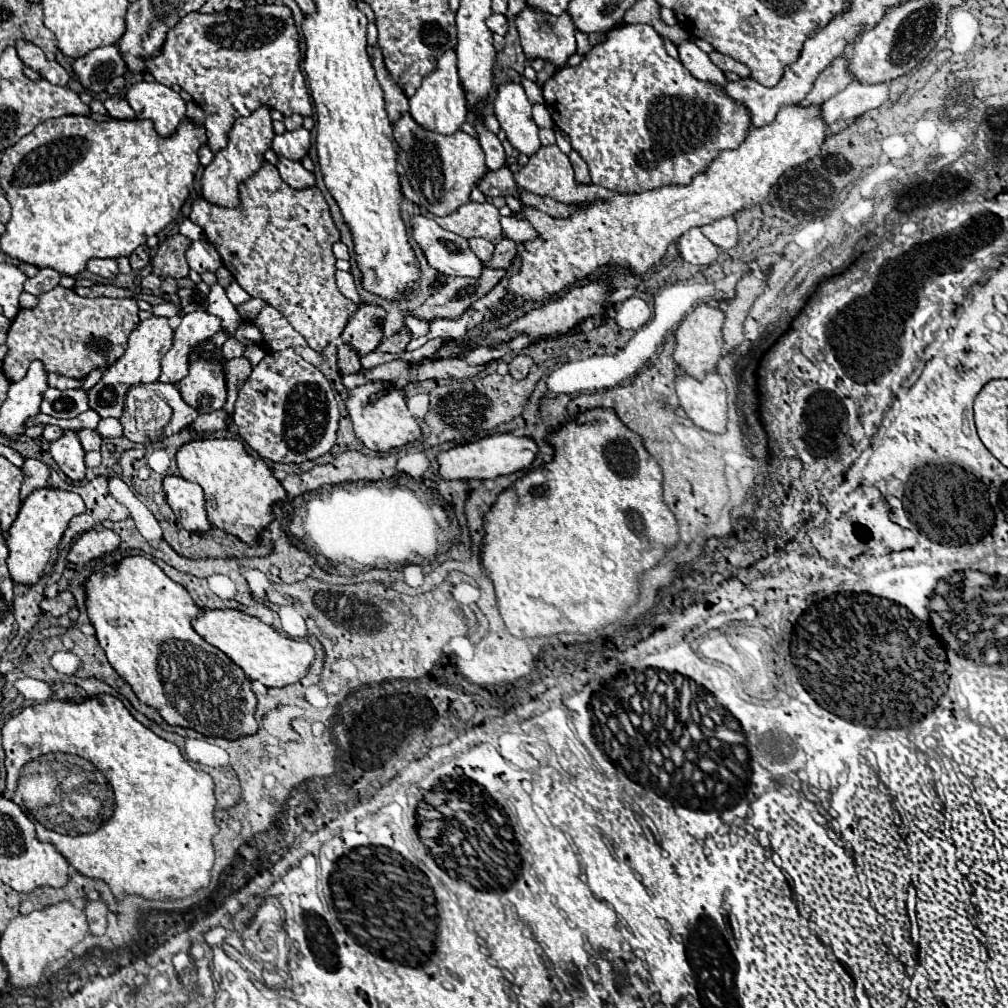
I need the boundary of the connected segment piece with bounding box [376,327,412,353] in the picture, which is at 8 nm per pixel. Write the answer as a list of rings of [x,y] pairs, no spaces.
[[[404,327],[400,333],[394,333],[392,337],[388,337],[388,339],[384,339],[378,347],[376,347],[376,351],[382,351],[382,353],[402,353],[402,351],[406,351],[406,345],[410,343],[410,337],[412,337],[412,333],[408,331],[408,327]]]

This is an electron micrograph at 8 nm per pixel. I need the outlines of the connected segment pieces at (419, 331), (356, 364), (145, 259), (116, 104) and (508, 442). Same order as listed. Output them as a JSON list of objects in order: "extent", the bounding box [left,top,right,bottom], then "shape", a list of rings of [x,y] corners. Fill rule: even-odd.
[{"extent":[404,313,430,335],"shape":[[[404,313],[404,321],[405,324],[410,327],[410,331],[412,331],[414,335],[428,335],[428,331],[430,331],[430,327],[428,327],[426,323],[414,319],[409,313]]]},{"extent":[338,345,360,373],"shape":[[[342,345],[338,349],[338,369],[340,373],[356,373],[360,369],[360,359],[358,355],[354,355],[354,351],[350,351],[350,347]]]},{"extent":[130,245,150,271],"shape":[[[146,245],[138,247],[138,249],[130,255],[130,265],[132,265],[132,269],[134,269],[134,271],[144,269],[148,263],[150,263],[150,249],[148,249]]]},{"extent":[104,95,134,119],"shape":[[[118,95],[108,97],[108,99],[104,101],[104,107],[106,107],[108,113],[110,113],[112,117],[116,117],[116,119],[134,119],[132,107],[130,107],[122,97],[118,97]]]},{"extent":[436,433,538,481],"shape":[[[498,433],[498,435],[478,439],[474,443],[456,445],[456,447],[452,447],[448,451],[438,453],[438,457],[436,457],[438,475],[444,481],[496,479],[500,475],[510,475],[510,473],[514,473],[518,469],[528,467],[532,463],[532,459],[534,459],[536,451],[538,451],[536,443],[532,439],[528,439],[528,437],[514,437],[510,433]]]}]

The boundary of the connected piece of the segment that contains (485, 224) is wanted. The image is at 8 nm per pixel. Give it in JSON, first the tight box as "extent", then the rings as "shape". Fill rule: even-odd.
{"extent":[424,203,502,241],"shape":[[[466,203],[462,207],[458,207],[458,211],[446,215],[446,217],[438,217],[438,215],[430,215],[428,211],[424,213],[426,217],[432,217],[440,227],[444,227],[446,231],[452,231],[460,237],[484,237],[488,241],[494,241],[496,237],[502,235],[500,229],[500,213],[492,203]]]}

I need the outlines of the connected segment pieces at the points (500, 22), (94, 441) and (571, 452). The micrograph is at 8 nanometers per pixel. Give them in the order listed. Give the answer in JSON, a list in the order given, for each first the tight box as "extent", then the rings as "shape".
[{"extent":[486,15,508,35],"shape":[[[490,15],[486,19],[486,25],[492,33],[498,33],[498,35],[506,35],[506,31],[508,31],[508,21],[504,15]]]},{"extent":[78,429,100,451],"shape":[[[82,429],[78,431],[78,437],[80,437],[80,443],[84,447],[84,451],[94,451],[94,449],[100,449],[100,435],[92,429]]]},{"extent":[482,409,678,639],"shape":[[[588,409],[578,413],[574,419],[562,423],[554,431],[548,431],[546,441],[554,449],[554,457],[550,463],[544,463],[542,467],[526,473],[526,477],[518,479],[512,487],[502,491],[498,499],[494,501],[494,507],[486,513],[484,519],[484,541],[482,541],[482,569],[486,577],[494,583],[496,589],[496,601],[500,615],[508,627],[508,631],[516,637],[530,639],[530,637],[546,637],[554,633],[592,633],[608,623],[614,623],[624,617],[626,609],[636,603],[638,599],[638,575],[650,567],[654,567],[662,555],[676,543],[678,539],[678,525],[672,515],[672,511],[666,507],[662,499],[662,469],[656,463],[656,459],[646,451],[642,439],[634,435],[616,415],[614,409]]]}]

